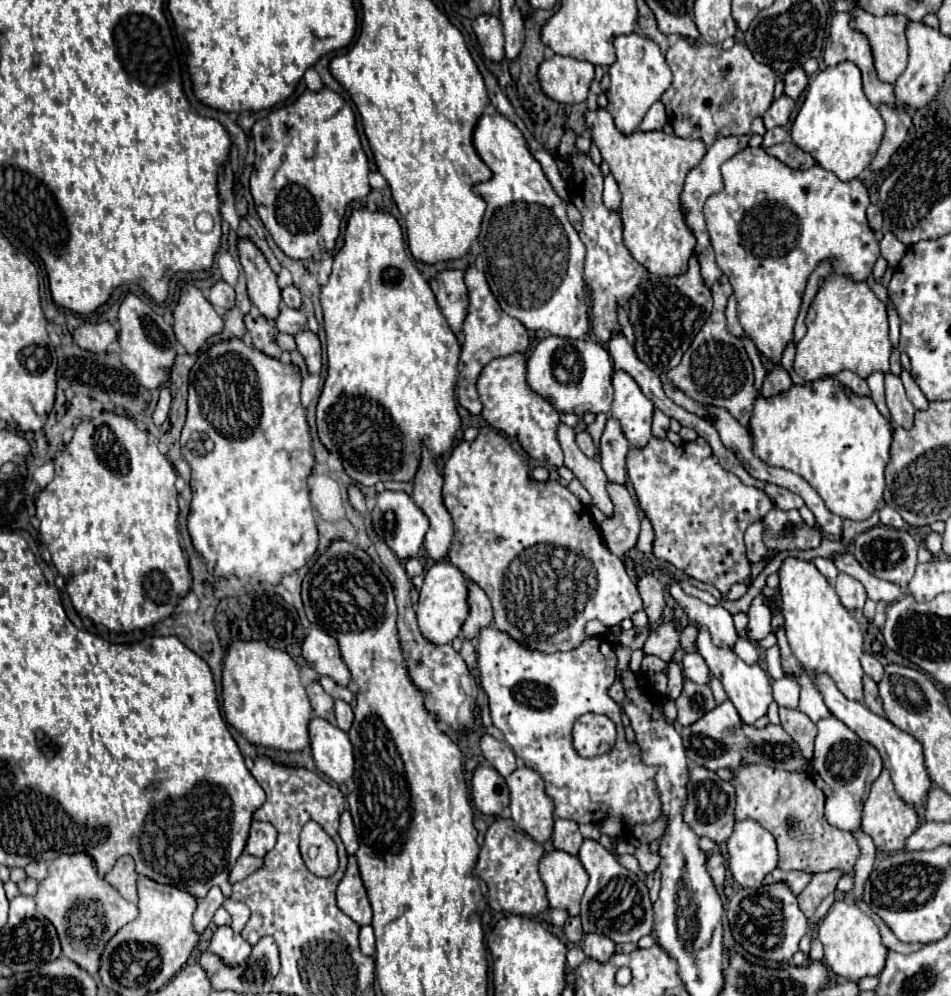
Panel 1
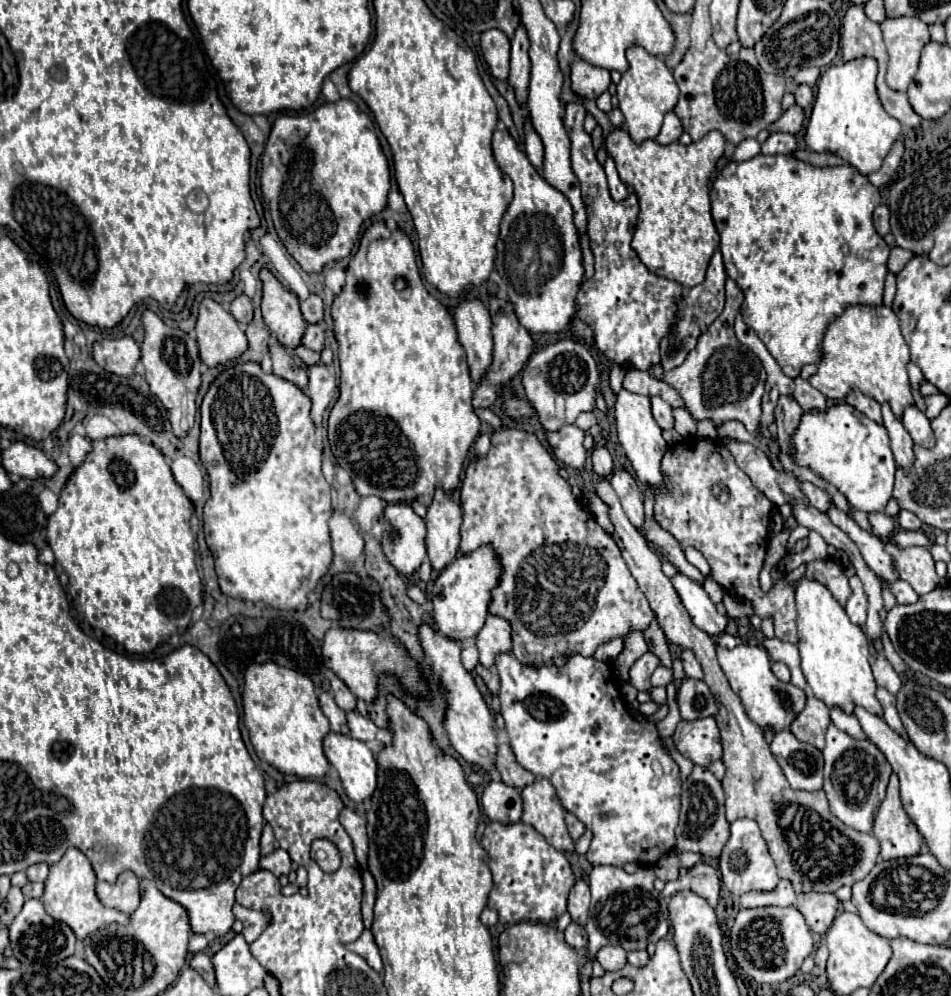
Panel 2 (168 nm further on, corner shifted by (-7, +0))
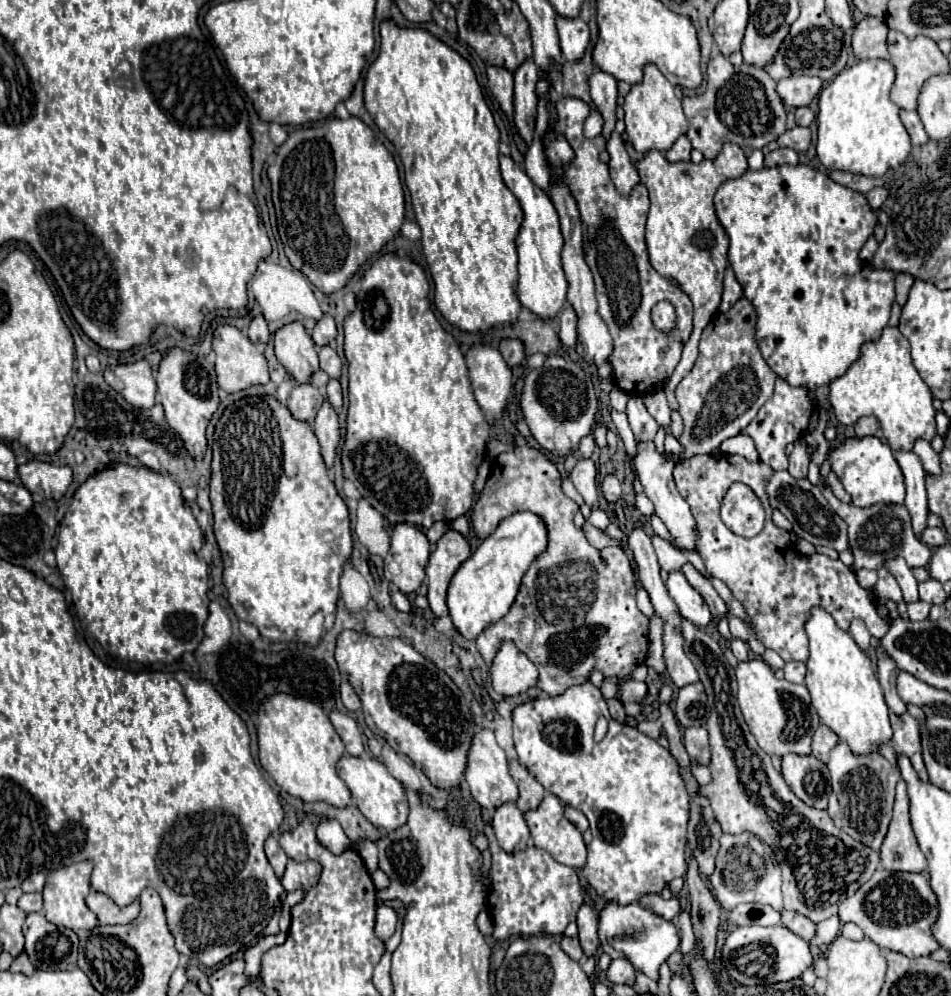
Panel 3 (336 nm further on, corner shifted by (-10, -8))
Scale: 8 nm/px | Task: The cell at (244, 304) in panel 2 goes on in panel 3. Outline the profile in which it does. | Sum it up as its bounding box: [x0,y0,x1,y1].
[247,316,271,344]

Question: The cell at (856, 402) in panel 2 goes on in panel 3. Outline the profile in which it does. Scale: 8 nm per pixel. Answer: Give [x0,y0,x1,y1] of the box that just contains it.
[853,418,885,442]

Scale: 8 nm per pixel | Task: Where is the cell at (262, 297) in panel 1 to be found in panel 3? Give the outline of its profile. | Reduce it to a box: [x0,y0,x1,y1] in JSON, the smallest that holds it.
[275,324,319,384]

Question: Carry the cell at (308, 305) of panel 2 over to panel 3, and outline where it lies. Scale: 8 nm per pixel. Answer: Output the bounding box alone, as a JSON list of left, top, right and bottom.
[311,314,337,348]

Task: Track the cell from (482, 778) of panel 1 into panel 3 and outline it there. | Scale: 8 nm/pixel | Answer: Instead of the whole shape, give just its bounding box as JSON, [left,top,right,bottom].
[493,804,529,852]

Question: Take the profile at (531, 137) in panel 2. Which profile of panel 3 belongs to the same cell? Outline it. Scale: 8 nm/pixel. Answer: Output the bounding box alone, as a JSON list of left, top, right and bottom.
[513,58,541,144]

